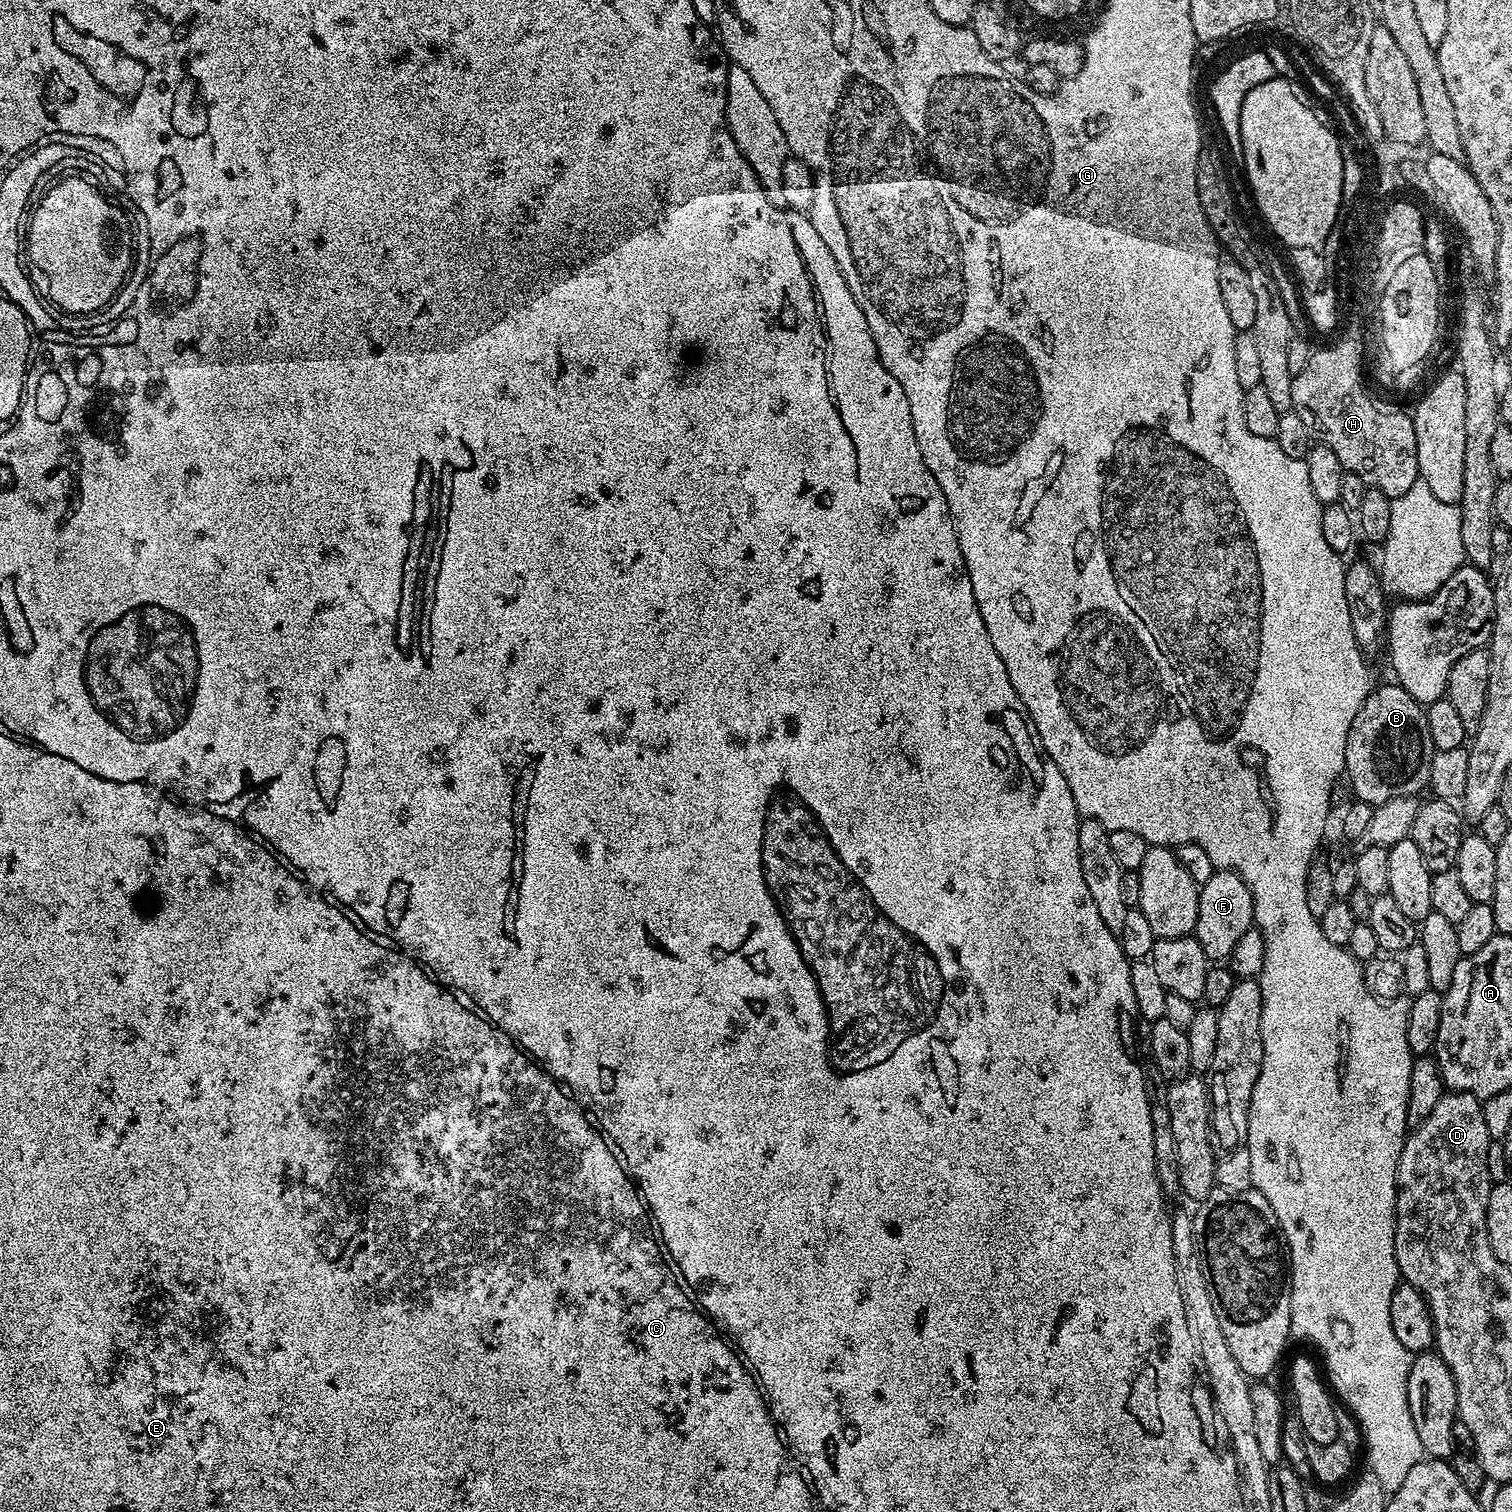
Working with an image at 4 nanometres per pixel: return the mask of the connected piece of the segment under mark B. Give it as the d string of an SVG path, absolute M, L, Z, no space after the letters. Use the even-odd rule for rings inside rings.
M1396 682L1373 687L1366 698L1362 710L1354 718L1350 726L1350 734L1346 738L1346 758L1344 770L1346 780L1352 783L1352 796L1357 800L1373 806L1382 802L1390 802L1390 798L1403 796L1419 797L1420 791L1428 788L1431 758L1434 753L1430 726L1425 705L1420 704Z

